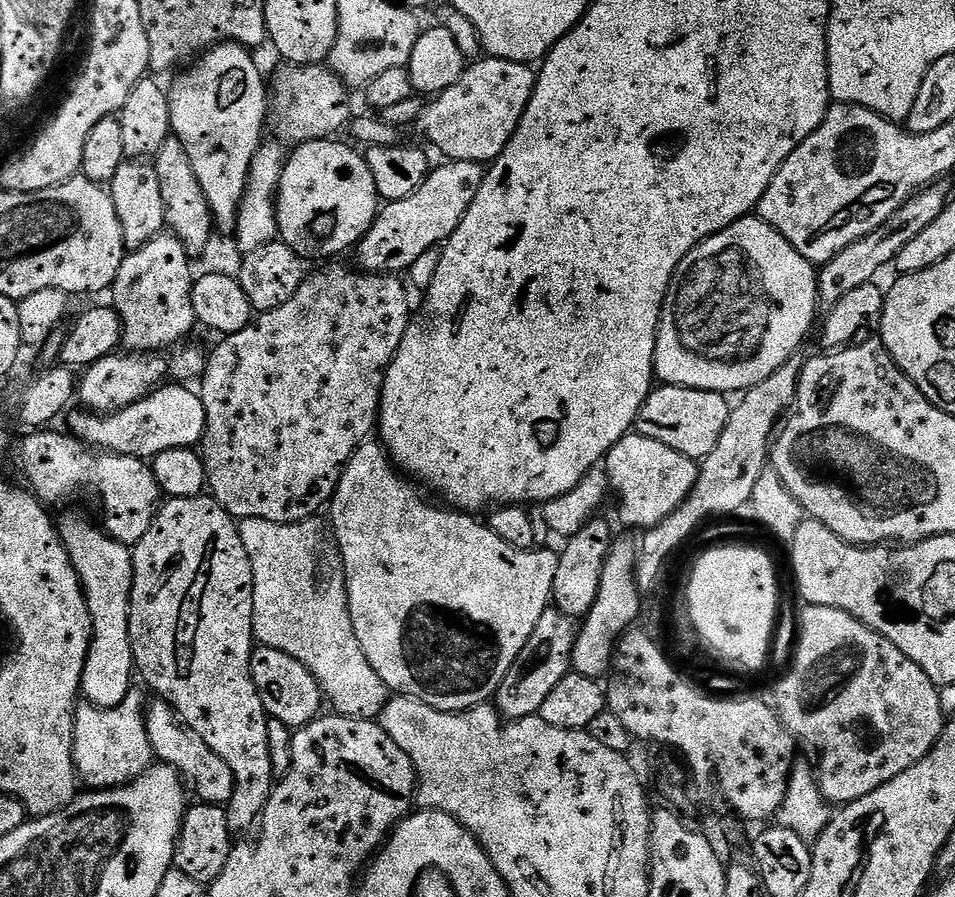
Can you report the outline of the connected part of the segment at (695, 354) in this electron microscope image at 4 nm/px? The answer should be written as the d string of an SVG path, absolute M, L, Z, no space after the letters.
M746 215L741 220L736 220L730 226L726 226L726 230L706 238L697 248L690 250L686 258L682 258L678 270L672 275L672 281L660 311L660 325L656 335L655 379L661 385L676 384L680 388L697 388L721 394L729 394L728 392L743 394L748 389L758 386L758 382L770 378L770 374L774 374L778 366L782 366L791 356L801 351L799 348L803 346L804 339L807 338L808 331L811 330L812 323L816 320L816 308L818 309L820 298L820 291L816 285L817 279L817 265L802 258L802 254L798 254L798 250L794 250L794 246L790 246L790 242L786 242L786 238L782 238L782 234L778 234L778 230L770 227L765 220L760 219L759 215Z

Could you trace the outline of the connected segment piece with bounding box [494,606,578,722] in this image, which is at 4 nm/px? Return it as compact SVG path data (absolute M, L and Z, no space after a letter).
M555 606L547 608L542 618L538 618L538 626L534 626L530 642L522 646L522 654L518 654L506 678L502 678L494 697L494 707L505 721L511 722L537 715L550 690L554 690L554 686L558 686L558 682L562 682L562 678L573 671L572 651L577 631L573 617L562 615Z

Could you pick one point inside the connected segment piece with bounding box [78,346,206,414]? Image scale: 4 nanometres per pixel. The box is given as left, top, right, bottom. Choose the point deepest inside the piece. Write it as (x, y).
(115, 382)

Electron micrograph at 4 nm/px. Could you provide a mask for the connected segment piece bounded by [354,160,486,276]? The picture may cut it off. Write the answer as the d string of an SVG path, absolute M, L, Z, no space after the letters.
M448 160L441 168L433 167L427 178L410 194L410 198L401 200L389 200L376 213L376 220L370 226L370 230L355 249L355 263L363 271L376 272L379 276L391 276L393 274L404 274L414 262L418 262L419 256L426 254L426 250L443 245L458 230L460 219L470 210L470 202L478 195L478 186L484 181L485 165L474 162L462 162L461 160Z

